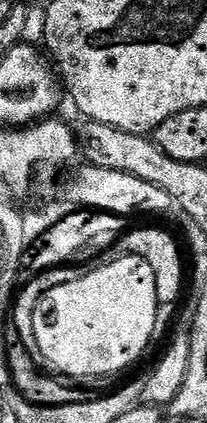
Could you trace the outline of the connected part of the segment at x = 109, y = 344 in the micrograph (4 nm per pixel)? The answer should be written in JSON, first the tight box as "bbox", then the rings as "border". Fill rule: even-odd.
{"bbox":[34,255,158,381],"border":[[[122,255],[111,261],[113,263],[97,271],[89,270],[78,281],[50,289],[34,309],[34,337],[38,341],[38,349],[42,349],[42,360],[45,364],[53,363],[61,376],[76,381],[92,381],[95,375],[116,375],[126,370],[147,349],[156,331],[158,304],[154,269],[150,269],[142,257],[133,255]]]}

